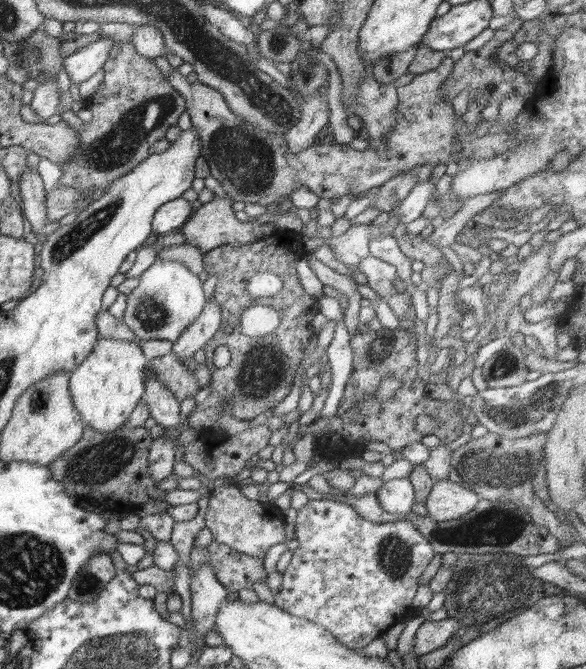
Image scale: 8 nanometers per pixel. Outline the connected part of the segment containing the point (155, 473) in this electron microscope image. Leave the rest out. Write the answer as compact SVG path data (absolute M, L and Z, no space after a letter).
M154 438L148 450L150 476L156 481L164 480L173 473L176 460L176 442L172 438Z

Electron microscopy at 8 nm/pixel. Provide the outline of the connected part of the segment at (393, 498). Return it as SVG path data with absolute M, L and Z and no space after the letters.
M396 478L378 486L375 492L380 508L386 512L405 515L414 504L414 485L409 478Z

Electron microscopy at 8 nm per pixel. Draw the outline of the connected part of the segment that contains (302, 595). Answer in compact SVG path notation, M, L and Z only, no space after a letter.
M310 499L302 508L297 510L295 523L295 539L299 547L292 551L290 564L287 566L282 577L282 590L276 594L275 606L282 608L285 612L304 618L313 624L322 626L328 630L344 647L356 651L368 646L373 640L378 639L398 622L403 622L412 613L412 602L418 590L418 579L424 570L428 568L430 560L434 558L434 549L430 541L410 522L410 520L398 520L398 522L375 523L360 517L360 513L352 505L333 501L332 499Z

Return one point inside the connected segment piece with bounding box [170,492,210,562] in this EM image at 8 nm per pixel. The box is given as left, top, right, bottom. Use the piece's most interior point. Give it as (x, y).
(183, 533)

